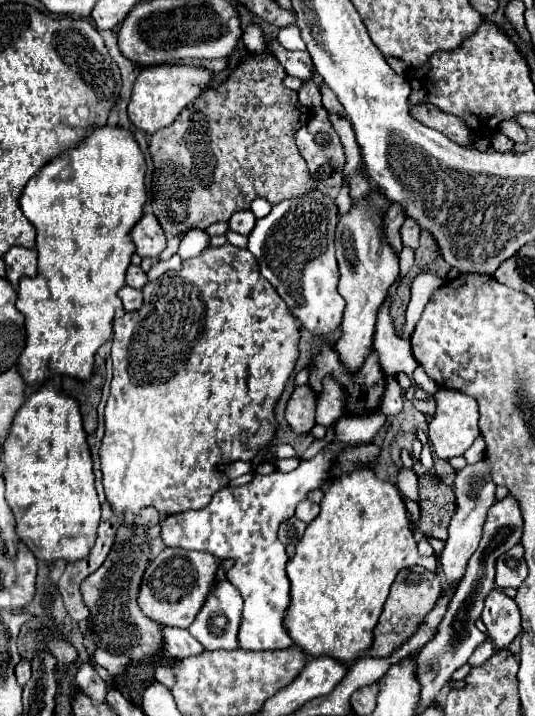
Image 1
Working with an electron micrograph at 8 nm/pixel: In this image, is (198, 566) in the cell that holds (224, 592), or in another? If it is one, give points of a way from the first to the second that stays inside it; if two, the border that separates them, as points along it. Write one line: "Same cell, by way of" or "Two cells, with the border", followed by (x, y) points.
Two cells, with the border (188, 629), (188, 626), (194, 622), (196, 616), (203, 609), (212, 588), (215, 588), (217, 575), (221, 568)

